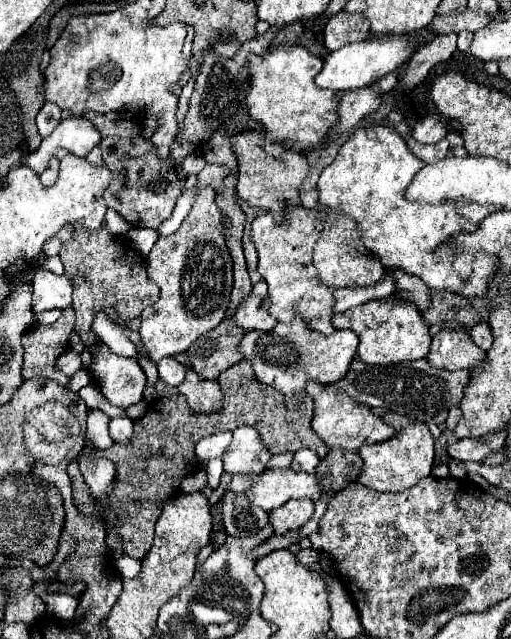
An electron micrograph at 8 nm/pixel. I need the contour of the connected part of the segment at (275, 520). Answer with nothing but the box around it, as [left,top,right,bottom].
[270,500,314,536]

